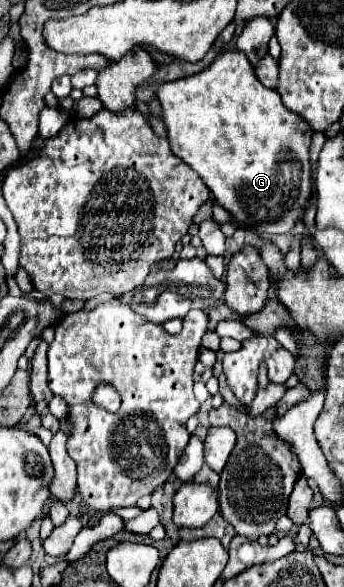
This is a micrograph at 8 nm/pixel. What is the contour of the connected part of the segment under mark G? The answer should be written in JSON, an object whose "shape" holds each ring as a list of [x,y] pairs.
{"shape":[[[223,52],[205,70],[159,84],[155,96],[161,104],[161,116],[173,154],[201,176],[201,180],[213,192],[217,204],[221,204],[239,224],[257,232],[283,234],[295,230],[295,222],[303,214],[305,204],[313,194],[309,166],[309,144],[313,130],[299,114],[281,104],[275,90],[265,88],[257,80],[253,66],[243,52]]]}

